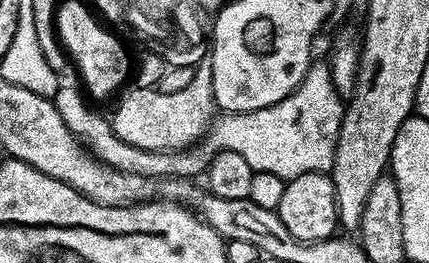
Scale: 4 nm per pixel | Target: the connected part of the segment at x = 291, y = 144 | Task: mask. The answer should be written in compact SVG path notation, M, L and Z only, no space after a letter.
M312 62L307 75L289 97L265 109L242 113L223 113L212 118L211 126L201 142L186 151L146 151L121 141L106 114L94 111L78 86L60 85L55 90L53 102L61 121L65 121L75 138L105 165L121 173L133 173L146 179L162 180L164 177L195 177L206 168L217 151L241 153L254 171L273 173L283 180L296 179L305 173L330 172L335 156L335 140L343 124L344 100L331 84L331 69L326 62Z

